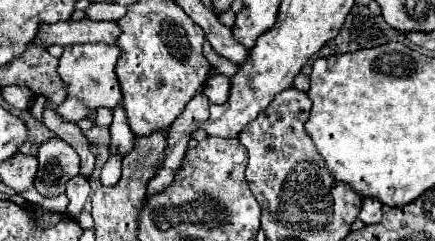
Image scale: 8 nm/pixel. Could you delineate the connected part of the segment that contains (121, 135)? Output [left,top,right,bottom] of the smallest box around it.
[110,104,134,156]

